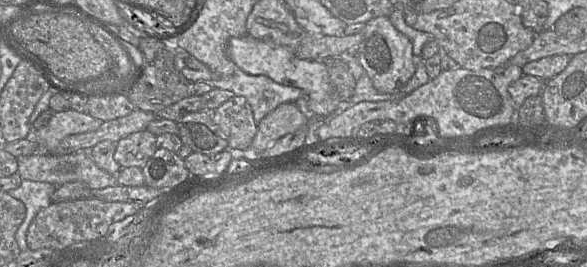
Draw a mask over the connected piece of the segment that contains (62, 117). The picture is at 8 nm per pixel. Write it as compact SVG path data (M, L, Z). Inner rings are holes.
M69 109L55 113L48 125L40 130L32 131L32 137L39 143L39 151L53 154L65 137L94 131L102 123L88 113Z

